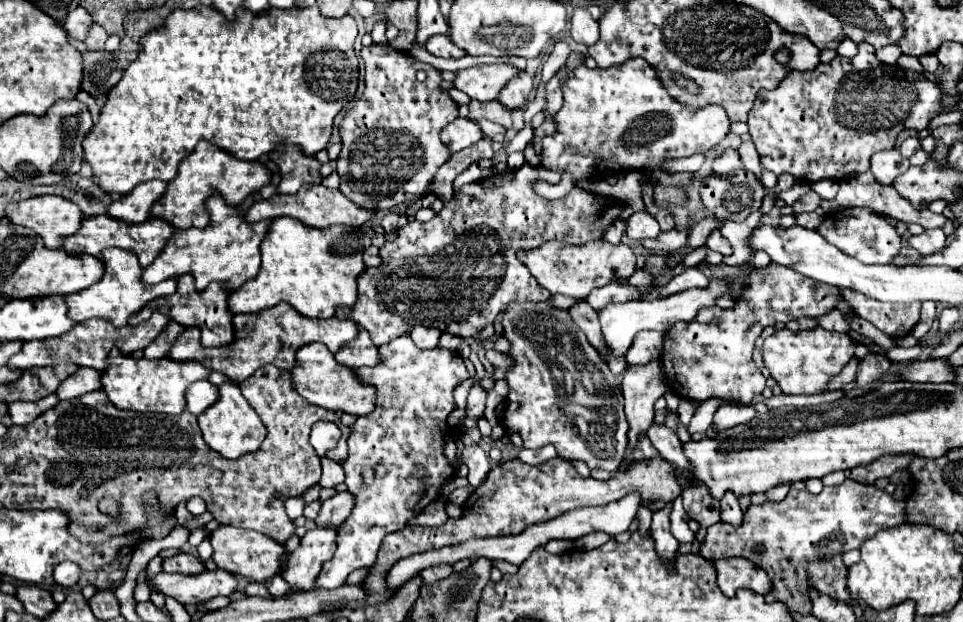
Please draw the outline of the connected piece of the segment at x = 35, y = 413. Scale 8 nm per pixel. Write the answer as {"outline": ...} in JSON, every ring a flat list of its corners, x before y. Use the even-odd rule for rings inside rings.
{"outline":[[47,395,39,401,31,401,31,403,11,403,9,417,11,417,13,425,27,425,27,423,35,421,35,417,39,417,47,409,53,409,57,403,59,403,59,399,55,395]]}

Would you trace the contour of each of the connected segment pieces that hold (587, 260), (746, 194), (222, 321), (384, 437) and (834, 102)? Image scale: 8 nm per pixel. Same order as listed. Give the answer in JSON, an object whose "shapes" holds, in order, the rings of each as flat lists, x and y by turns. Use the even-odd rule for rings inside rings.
{"shapes":[[[549,241,537,249,519,251,519,261,527,265,531,275,537,279,539,285,549,289,551,293,569,295,575,299,585,299,587,293,595,287,607,285,611,279,629,279,637,269,635,253,619,243,611,245,607,241,589,241,587,245,571,245,565,241]],[[735,169,727,175,709,175,703,179,701,201,711,215,723,221,743,221,761,207,765,187,747,169]],[[183,275,177,279,177,293,171,297,161,297,155,299,151,305,153,309,167,313,173,321,177,321,183,327,199,327,201,329,201,345,203,347,223,347,233,341,233,325,231,325,231,315,227,309,227,291,225,285,211,283,203,293,195,293,193,289,193,279,189,275]],[[405,335,379,347,379,359,381,361,375,367,353,369,359,381,367,385,375,385,377,389,375,413,359,417,357,423,351,427,351,437,347,441,349,457,343,463,343,469,345,469,345,485,349,487,349,493,353,493,355,497,355,507,351,515,345,519,345,523,339,527,335,555,331,561,327,561,327,565,323,565,321,575,317,577,317,587,325,587,325,589,341,587,351,571,361,567,371,567,377,559,377,551,383,537,403,529,407,521,419,515,427,503,435,501,441,489,457,475,455,467,449,463,443,449,447,439,455,437,455,433,451,433,451,427,447,425,449,413,457,407,453,399,453,391,465,379,469,379,461,355,441,347,421,351]],[[859,43,857,49,859,49,859,51,857,51,857,55,855,55,853,59,835,57,835,59,833,59,831,63,827,63,827,65,825,65,825,63,819,63,817,69,813,69,813,71,791,71,791,73,783,79,783,83,781,83,777,89,773,89,773,91,761,91,761,93,757,95,757,101,755,101,755,105,753,105,751,113,749,113,747,123,749,123,751,139,753,139,753,143,755,143,757,151,759,151,759,157,761,157,761,165,763,165,765,169,773,171,775,175,789,173,789,175,793,175,797,181,805,181,805,183,815,183,815,181,821,181,821,179,841,181,841,179,845,179,845,177,849,177,849,175,867,171,867,169,869,169,869,159,871,159,873,153,885,151,885,149,893,149,895,139,897,139,897,135,899,135,901,129,911,127,911,129,923,131,923,129,929,125,929,121,931,121,937,113,943,111,943,105,941,105,943,93,941,93,941,89,939,89,937,83,933,83,931,79,927,79,923,73,907,71,907,69,901,69,901,67,897,67,897,65,893,65,893,67,883,65,881,61,877,61,875,49,873,49,869,43]]]}

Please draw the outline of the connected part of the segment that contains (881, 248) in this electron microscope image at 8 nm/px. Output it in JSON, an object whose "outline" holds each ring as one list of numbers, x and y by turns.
{"outline":[[849,209,849,211,841,211,835,215,825,217,825,221,817,227,817,231,831,243,835,245,839,251,857,257,863,263,891,263,893,257,899,253,901,249,901,237,897,235,895,227,879,217,877,213,869,211,869,209]]}

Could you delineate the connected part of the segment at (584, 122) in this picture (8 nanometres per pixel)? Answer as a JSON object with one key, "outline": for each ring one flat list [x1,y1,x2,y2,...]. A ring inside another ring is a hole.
{"outline":[[641,57,629,59,627,63,609,69,589,69,587,65,579,65,561,85,561,91,563,107,555,115,555,133,541,139,541,165,561,175,561,181,557,185,547,185,547,193,541,193,547,199,565,197,579,179,595,179,609,171,641,171,647,167,649,159,663,161,707,153,729,133,729,119,722,107,707,105,703,109,691,111,689,107,673,101,667,95,667,89,659,83,655,69,651,69,651,65,647,65,647,61,643,61]]}

